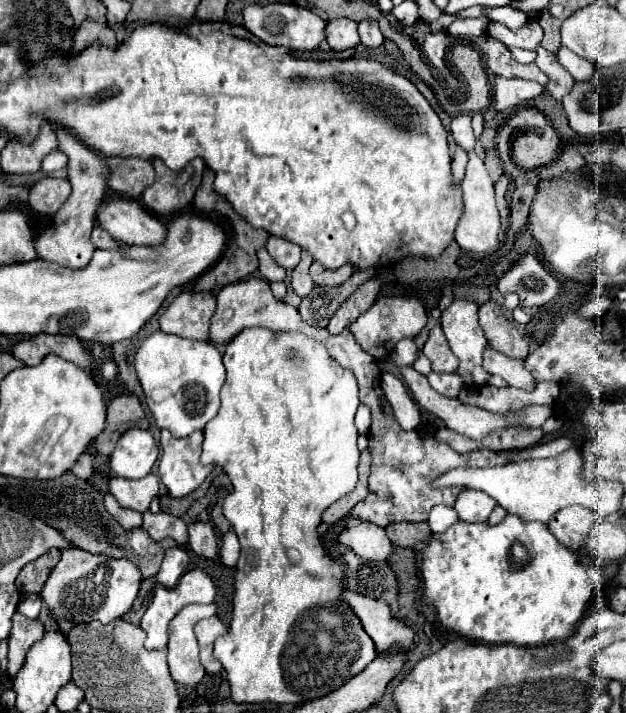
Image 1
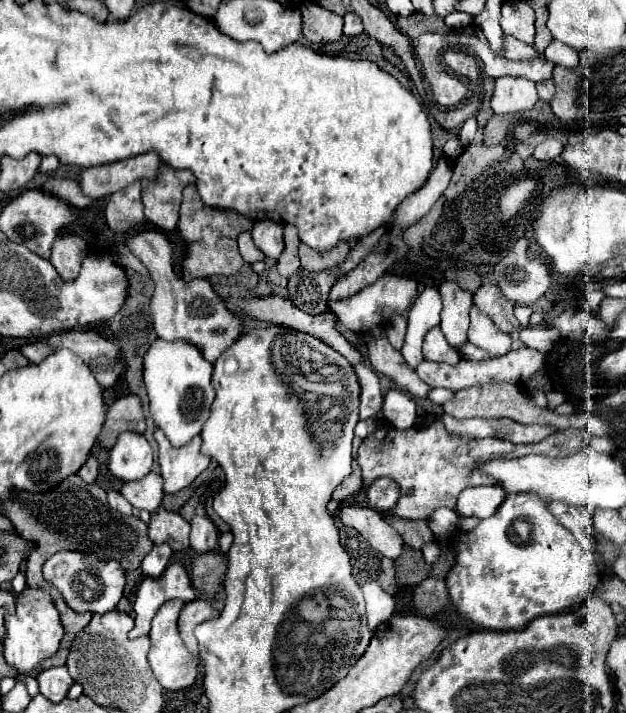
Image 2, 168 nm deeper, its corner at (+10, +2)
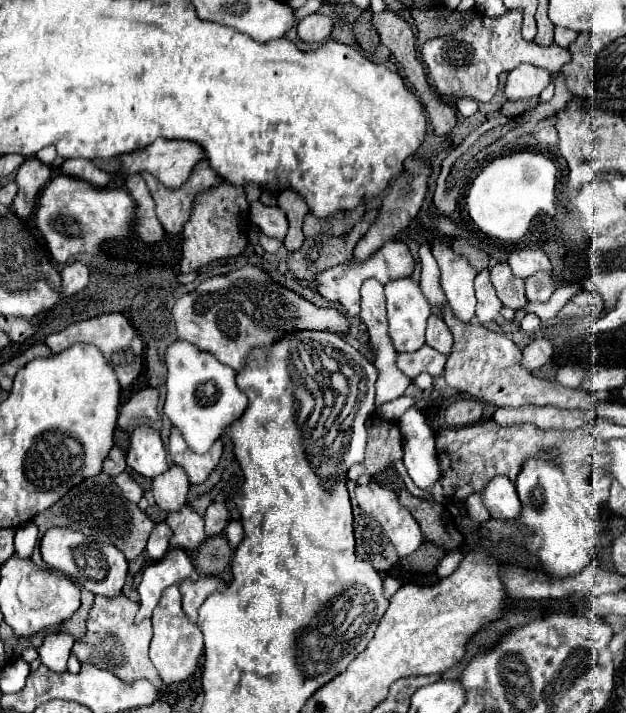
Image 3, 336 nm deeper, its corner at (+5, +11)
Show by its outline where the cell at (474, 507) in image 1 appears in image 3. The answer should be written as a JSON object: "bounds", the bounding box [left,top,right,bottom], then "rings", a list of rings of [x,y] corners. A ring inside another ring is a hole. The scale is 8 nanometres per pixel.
{"bounds":[480,475,520,519],"rings":[[[496,475],[488,481],[488,485],[480,491],[484,507],[490,511],[494,519],[512,519],[518,515],[520,501],[514,489],[514,481],[504,475]]]}

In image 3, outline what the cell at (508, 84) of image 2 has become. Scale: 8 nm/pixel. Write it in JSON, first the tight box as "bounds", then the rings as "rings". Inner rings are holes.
{"bounds":[504,65,550,99],"rings":[[[518,65],[508,73],[504,95],[506,99],[532,99],[542,93],[542,89],[550,83],[550,73],[538,69],[534,65]]]}

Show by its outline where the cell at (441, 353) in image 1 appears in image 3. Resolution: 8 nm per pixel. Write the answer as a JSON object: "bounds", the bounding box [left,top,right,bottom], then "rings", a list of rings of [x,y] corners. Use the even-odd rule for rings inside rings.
{"bounds":[426,315,454,355],"rings":[[[430,315],[428,317],[428,327],[426,327],[426,345],[438,349],[440,353],[448,355],[452,351],[454,345],[454,337],[450,333],[450,329],[446,327],[446,323],[440,317]]]}

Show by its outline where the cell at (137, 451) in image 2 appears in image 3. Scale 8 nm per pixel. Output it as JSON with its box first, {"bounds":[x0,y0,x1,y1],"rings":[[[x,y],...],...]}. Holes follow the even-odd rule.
{"bounds":[126,427,168,477],"rings":[[[136,427],[130,435],[126,451],[126,465],[144,477],[156,477],[168,469],[166,451],[160,433],[152,427]]]}

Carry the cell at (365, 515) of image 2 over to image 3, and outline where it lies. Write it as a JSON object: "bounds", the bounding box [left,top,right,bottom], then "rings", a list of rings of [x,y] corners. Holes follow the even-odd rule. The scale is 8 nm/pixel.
{"bounds":[354,483,424,557],"rings":[[[366,483],[356,487],[354,495],[358,507],[384,529],[400,557],[414,553],[418,545],[424,541],[422,533],[414,533],[414,529],[410,529],[412,515],[406,509],[402,509],[394,491],[378,483]]]}

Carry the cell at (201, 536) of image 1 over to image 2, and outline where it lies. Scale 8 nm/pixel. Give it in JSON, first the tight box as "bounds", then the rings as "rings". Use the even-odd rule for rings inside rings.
{"bounds":[191,516,217,552],"rings":[[[195,516],[191,520],[191,548],[197,552],[207,552],[217,546],[217,528],[207,516]]]}

